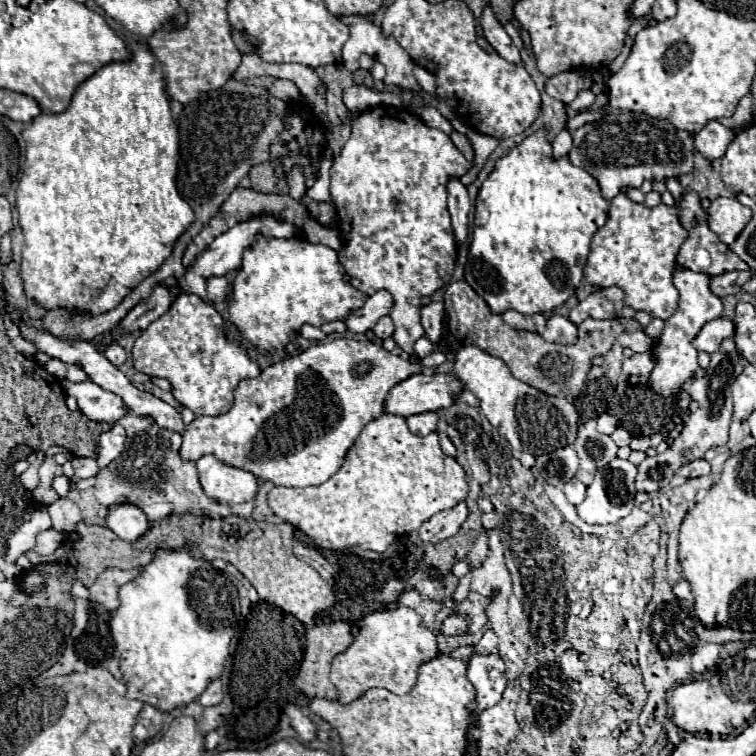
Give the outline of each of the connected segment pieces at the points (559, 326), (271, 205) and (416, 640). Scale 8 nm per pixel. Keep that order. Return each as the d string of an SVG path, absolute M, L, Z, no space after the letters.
M550 316L546 322L546 330L542 338L546 342L558 342L558 344L574 344L576 342L576 326L564 318L564 316Z
M236 188L236 190L228 196L228 200L222 204L222 208L218 210L218 214L208 222L208 226L204 226L202 232L200 232L198 236L194 236L194 240L188 244L188 248L186 248L186 252L184 252L184 266L190 266L190 264L196 260L196 256L198 256L216 236L220 236L222 232L230 230L236 222L246 222L246 220L250 220L252 216L262 216L262 214L270 214L270 216L274 216L276 220L290 222L290 224L302 228L304 234L306 234L306 238L308 238L310 242L318 242L316 220L308 218L308 216L304 214L304 206L302 206L300 202L296 202L294 198L290 198L290 196L278 196L278 194L260 194L260 192L254 192L254 190L250 190L250 188Z
M408 606L378 610L352 624L352 646L332 662L330 680L338 690L338 700L350 704L370 688L386 688L392 694L406 694L418 678L418 666L438 654L436 636L424 626L420 614Z

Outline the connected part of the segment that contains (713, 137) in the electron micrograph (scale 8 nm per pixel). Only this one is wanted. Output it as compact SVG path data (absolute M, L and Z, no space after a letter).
M718 120L708 122L698 134L694 134L694 148L708 160L722 158L726 154L728 144L732 142L734 132L722 126Z

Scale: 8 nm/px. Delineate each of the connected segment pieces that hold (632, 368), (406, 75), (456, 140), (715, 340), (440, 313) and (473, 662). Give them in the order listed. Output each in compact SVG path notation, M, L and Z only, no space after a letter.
M644 352L644 354L634 354L632 358L624 360L624 368L622 372L628 374L640 374L640 376L648 376L654 368L654 356L652 352Z
M342 16L340 22L344 22L344 24L350 28L350 40L344 44L344 50L342 50L344 66L346 66L350 72L356 70L356 60L360 58L360 54L370 54L374 60L378 60L378 62L382 62L382 64L386 66L386 78L384 78L384 84L386 84L386 86L398 86L398 88L410 90L412 94L420 94L420 84L418 84L416 78L412 76L414 62L412 62L410 56L398 46L396 40L386 38L386 36L382 34L382 30L380 30L374 22L368 22L364 16Z
M454 131L450 134L450 138L458 150L472 162L474 160L474 151L466 136Z
M716 318L716 320L710 320L702 328L702 332L694 338L694 346L696 346L696 350L712 354L720 348L720 342L726 338L734 338L734 320Z
M432 302L422 308L422 326L426 330L426 338L430 338L432 342L440 340L442 318L444 318L444 302Z
M474 654L468 662L468 680L476 688L476 706L486 710L500 702L506 688L504 660L498 654Z

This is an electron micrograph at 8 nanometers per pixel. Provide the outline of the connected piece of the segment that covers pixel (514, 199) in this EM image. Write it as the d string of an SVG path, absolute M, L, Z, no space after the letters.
M534 132L496 162L494 172L484 180L478 192L472 244L464 270L466 282L486 300L494 314L516 310L524 316L532 316L556 310L582 282L590 240L606 222L608 206L610 202L600 196L598 182L586 170L570 164L566 156L552 160L552 146L546 140L546 132Z

